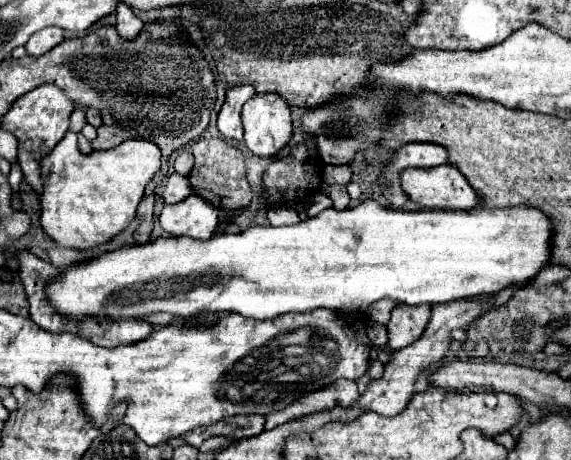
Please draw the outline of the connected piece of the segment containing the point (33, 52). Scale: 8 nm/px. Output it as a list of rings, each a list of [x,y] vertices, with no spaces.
[[[44,28],[36,34],[32,34],[30,42],[26,44],[26,50],[30,56],[42,56],[54,46],[58,46],[64,40],[64,30],[60,28]]]

